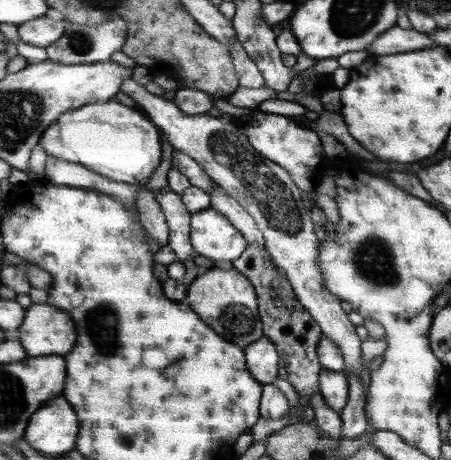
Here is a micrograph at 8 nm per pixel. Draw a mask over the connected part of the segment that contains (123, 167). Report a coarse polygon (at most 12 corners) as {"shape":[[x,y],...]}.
{"shape":[[116,100],[66,111],[42,132],[50,157],[147,184],[158,127]]}

